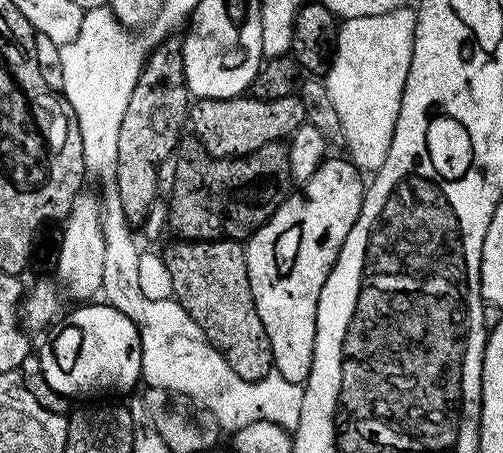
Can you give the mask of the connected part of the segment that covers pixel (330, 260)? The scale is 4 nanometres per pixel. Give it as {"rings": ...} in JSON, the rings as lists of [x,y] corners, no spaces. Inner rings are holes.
{"rings":[[[324,159],[316,172],[302,185],[303,193],[300,196],[288,195],[287,199],[280,203],[278,210],[252,234],[251,239],[245,244],[249,286],[253,290],[257,314],[261,314],[265,334],[269,334],[274,371],[279,372],[281,378],[285,378],[285,382],[302,385],[307,383],[313,366],[317,306],[321,298],[321,290],[341,254],[341,246],[345,238],[349,238],[349,230],[353,230],[353,222],[357,222],[361,214],[365,191],[365,180],[362,180],[364,177],[350,159],[342,159]]]}

